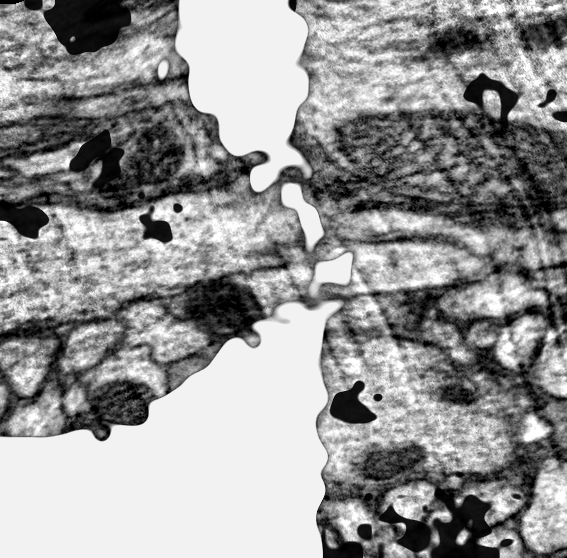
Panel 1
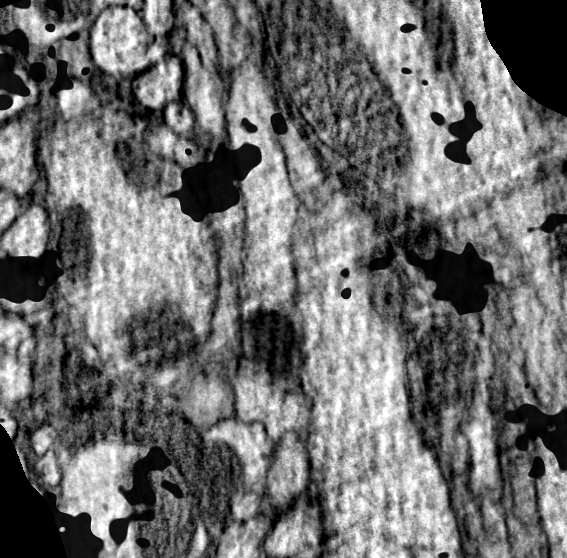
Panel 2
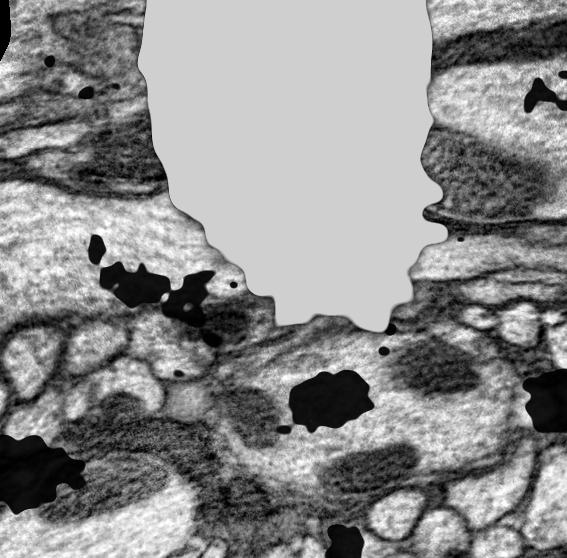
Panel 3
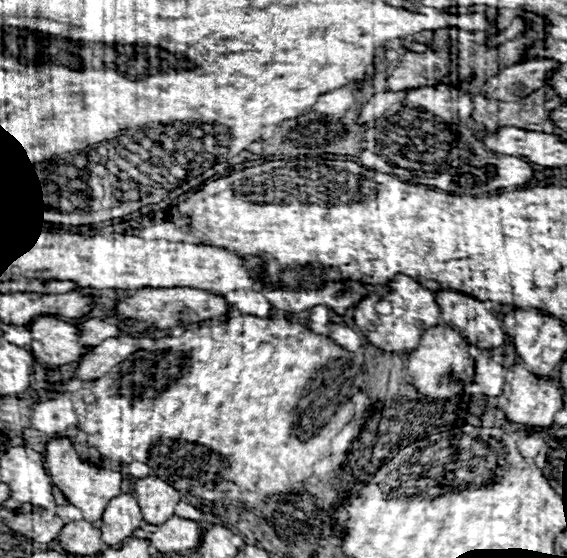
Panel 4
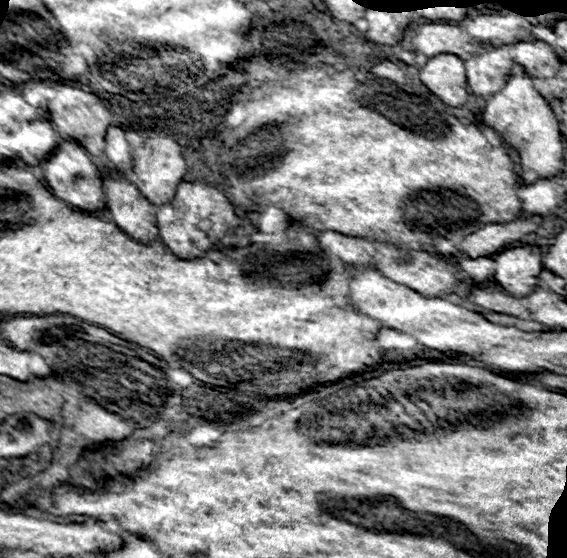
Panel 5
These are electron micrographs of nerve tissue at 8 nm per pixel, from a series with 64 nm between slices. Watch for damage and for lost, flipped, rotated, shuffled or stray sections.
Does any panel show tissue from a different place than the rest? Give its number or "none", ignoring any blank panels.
none

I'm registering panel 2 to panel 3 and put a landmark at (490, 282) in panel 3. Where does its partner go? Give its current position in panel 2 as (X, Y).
(212, 87)

